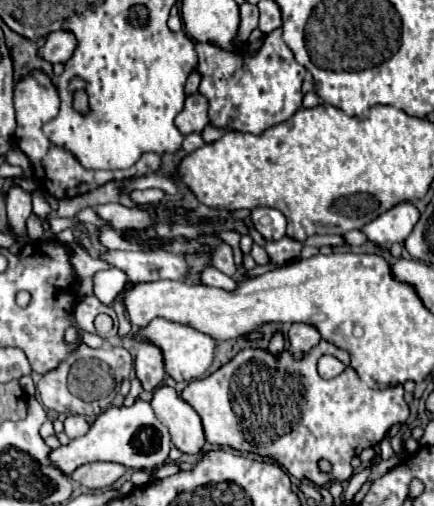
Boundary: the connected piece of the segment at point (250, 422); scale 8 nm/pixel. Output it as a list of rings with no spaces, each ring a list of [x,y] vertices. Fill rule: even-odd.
[[[320,341],[300,361],[294,361],[288,351],[274,357],[264,349],[242,349],[210,377],[190,381],[180,397],[200,415],[208,443],[274,459],[288,475],[300,481],[312,481],[318,487],[332,481],[346,481],[352,475],[352,457],[358,457],[366,447],[378,445],[394,423],[408,419],[410,411],[402,387],[364,387],[350,367],[338,377],[324,381],[316,371],[316,361],[326,353],[346,365],[350,363],[348,351],[328,341]],[[232,379],[234,395],[230,389]],[[320,459],[330,461],[332,469],[326,473],[320,471]]]

